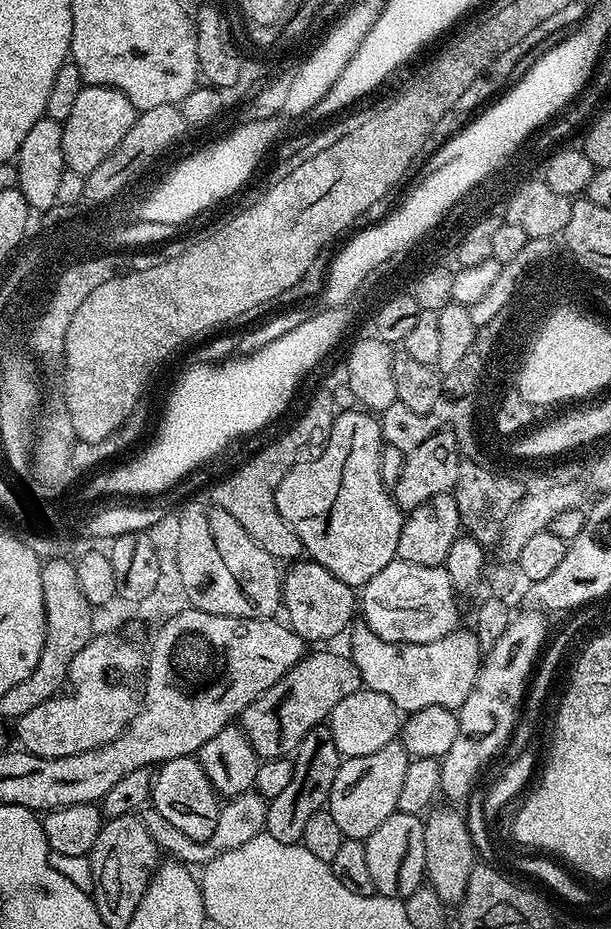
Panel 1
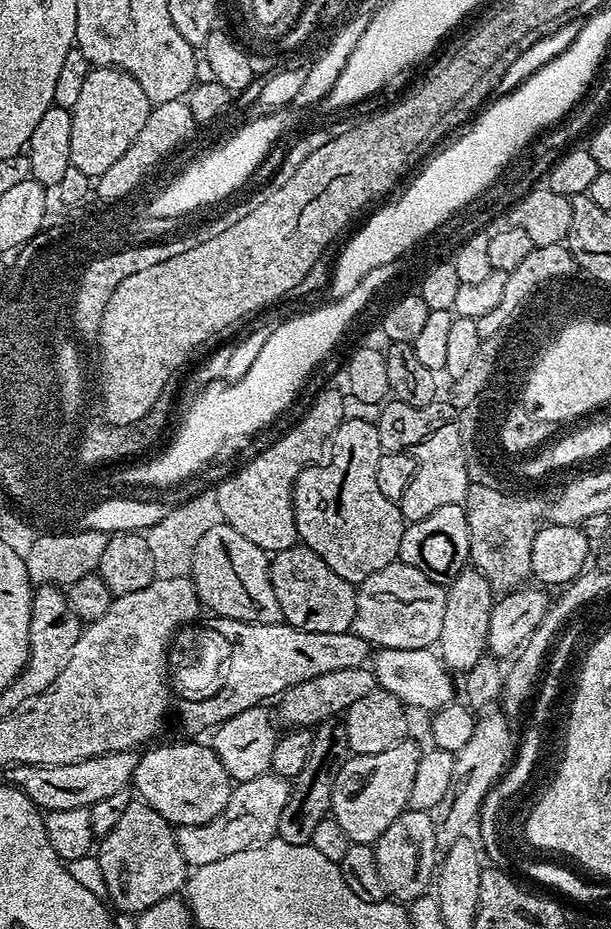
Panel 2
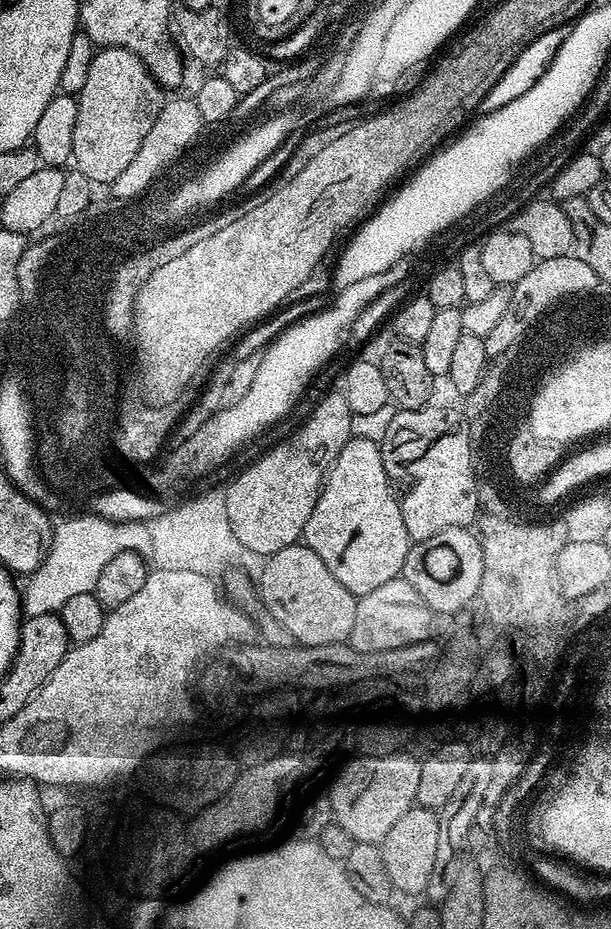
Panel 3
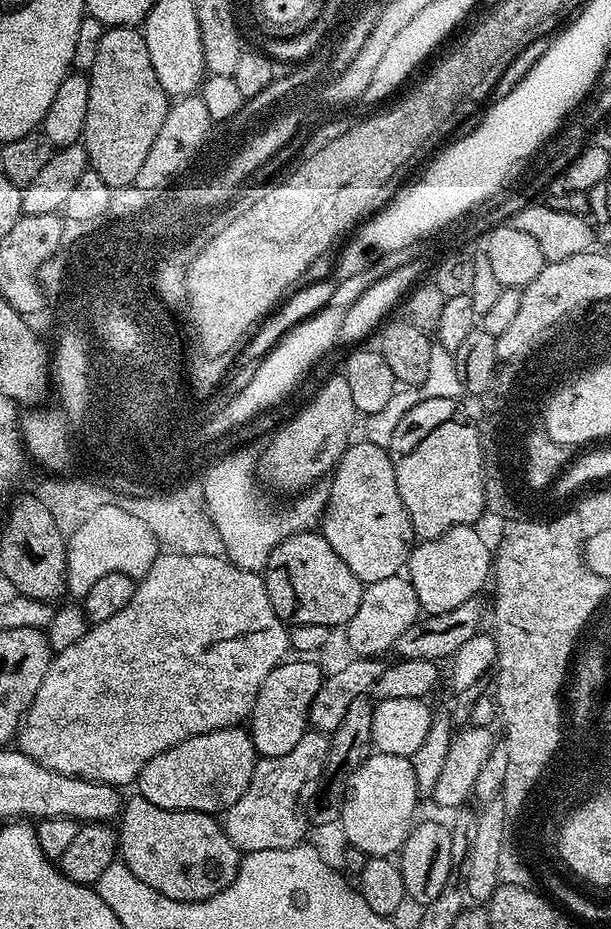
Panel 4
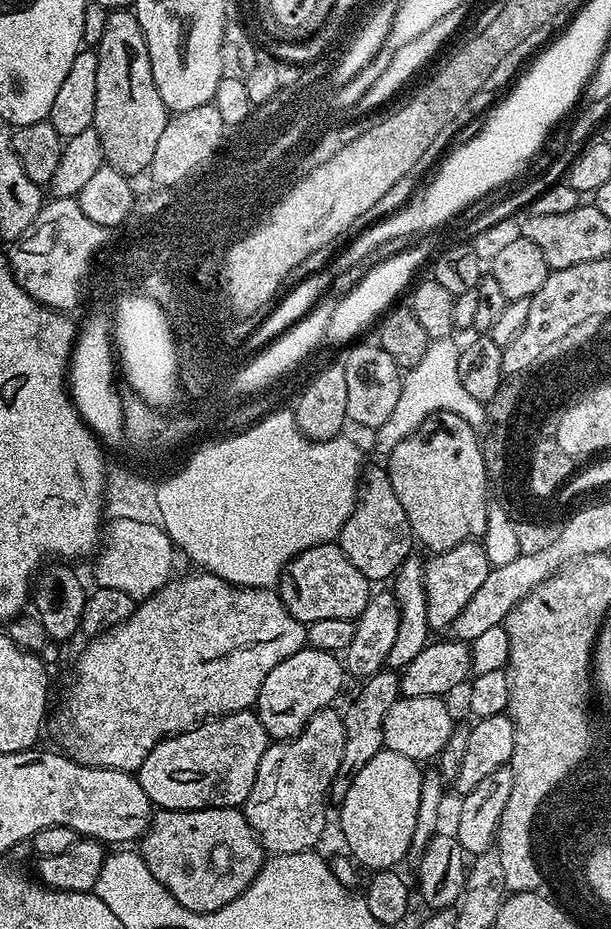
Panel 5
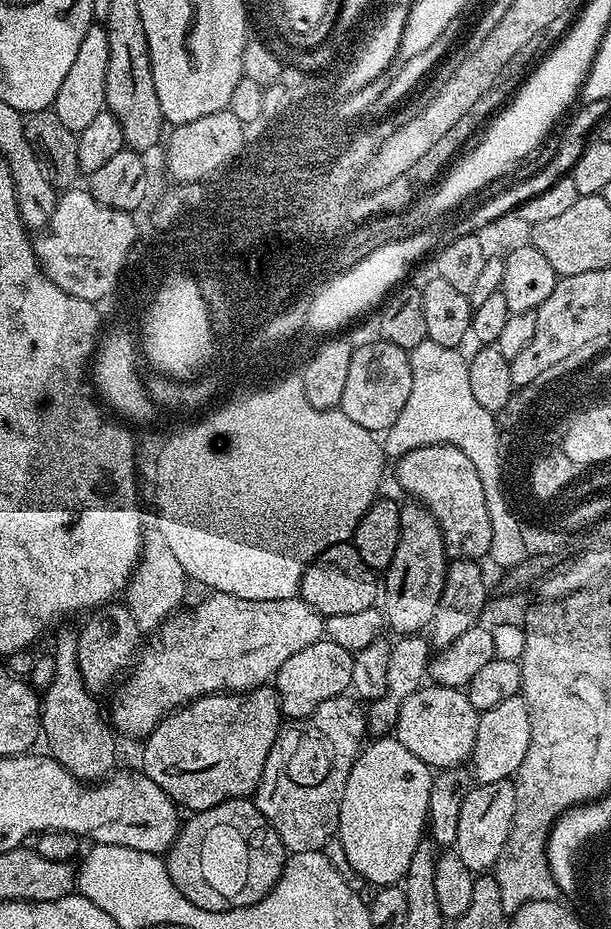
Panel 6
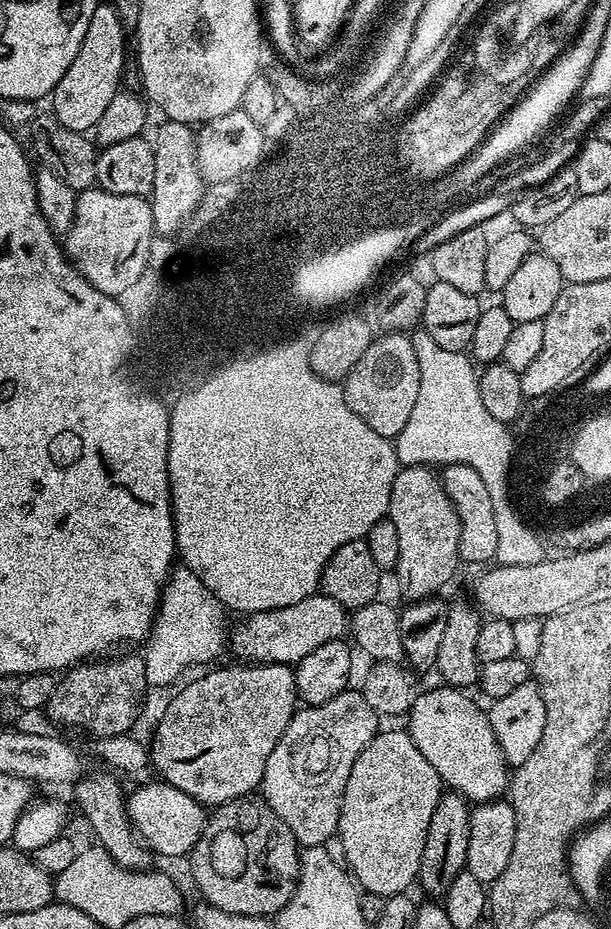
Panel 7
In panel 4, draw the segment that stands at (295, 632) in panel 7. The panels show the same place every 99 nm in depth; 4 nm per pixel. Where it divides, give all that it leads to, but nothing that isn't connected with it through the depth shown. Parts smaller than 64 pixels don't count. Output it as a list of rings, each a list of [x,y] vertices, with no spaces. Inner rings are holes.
[[[160,552],[150,570],[138,580],[134,590],[134,598],[114,614],[114,618],[106,618],[106,622],[92,624],[82,638],[78,638],[66,650],[55,653],[52,665],[46,670],[46,678],[42,678],[42,686],[38,686],[38,694],[34,694],[32,705],[20,722],[14,737],[19,751],[25,752],[34,762],[54,770],[58,774],[77,776],[83,780],[97,780],[100,784],[121,786],[137,779],[140,771],[150,758],[178,746],[195,736],[210,734],[214,730],[234,728],[243,725],[251,717],[252,707],[258,698],[258,690],[268,680],[270,670],[274,670],[289,655],[289,625],[278,618],[274,606],[270,606],[270,594],[266,594],[264,577],[259,571],[239,568],[223,555],[207,556],[206,554],[168,554]]]

